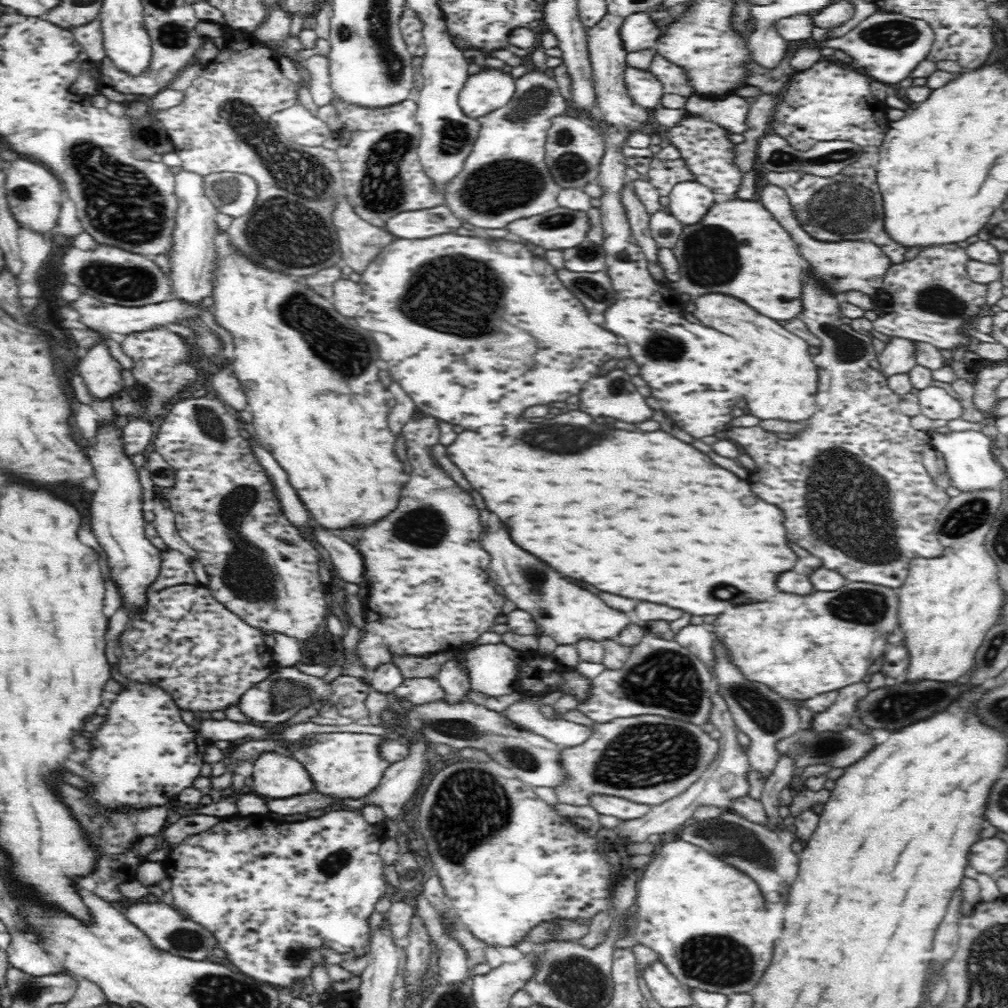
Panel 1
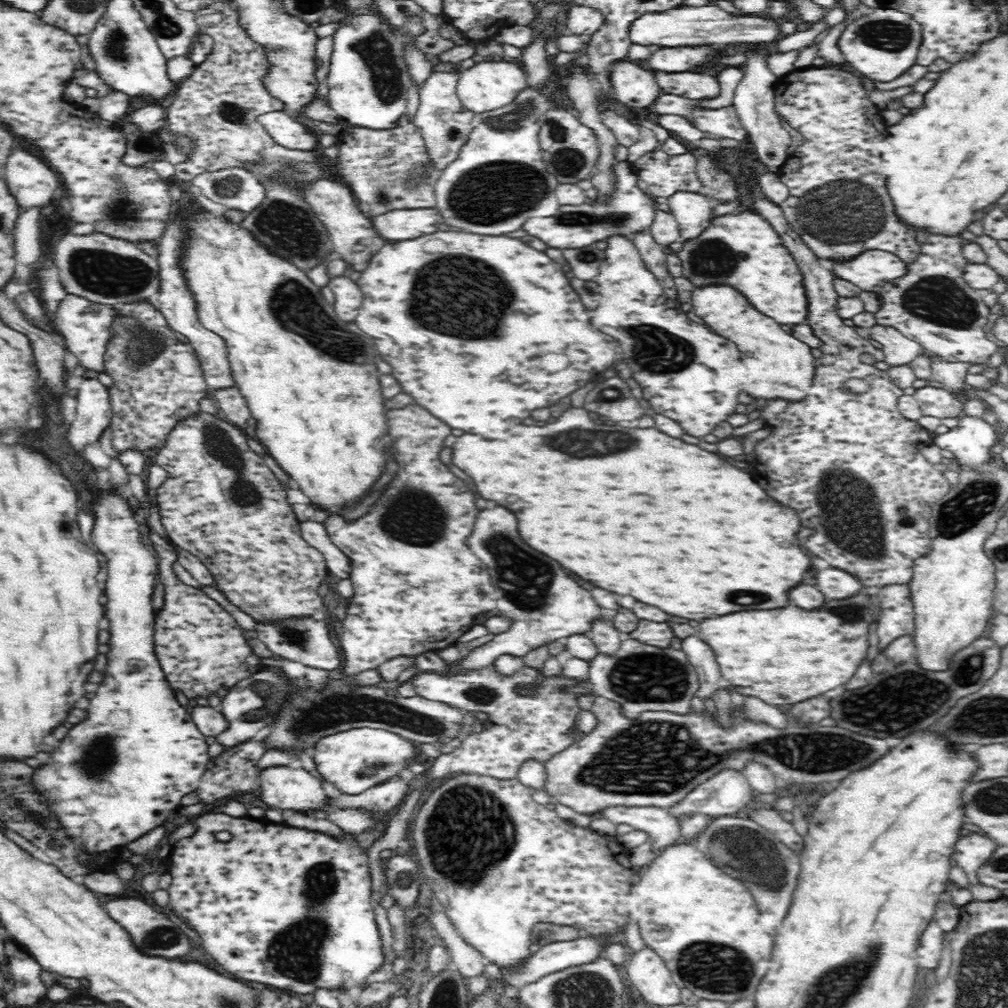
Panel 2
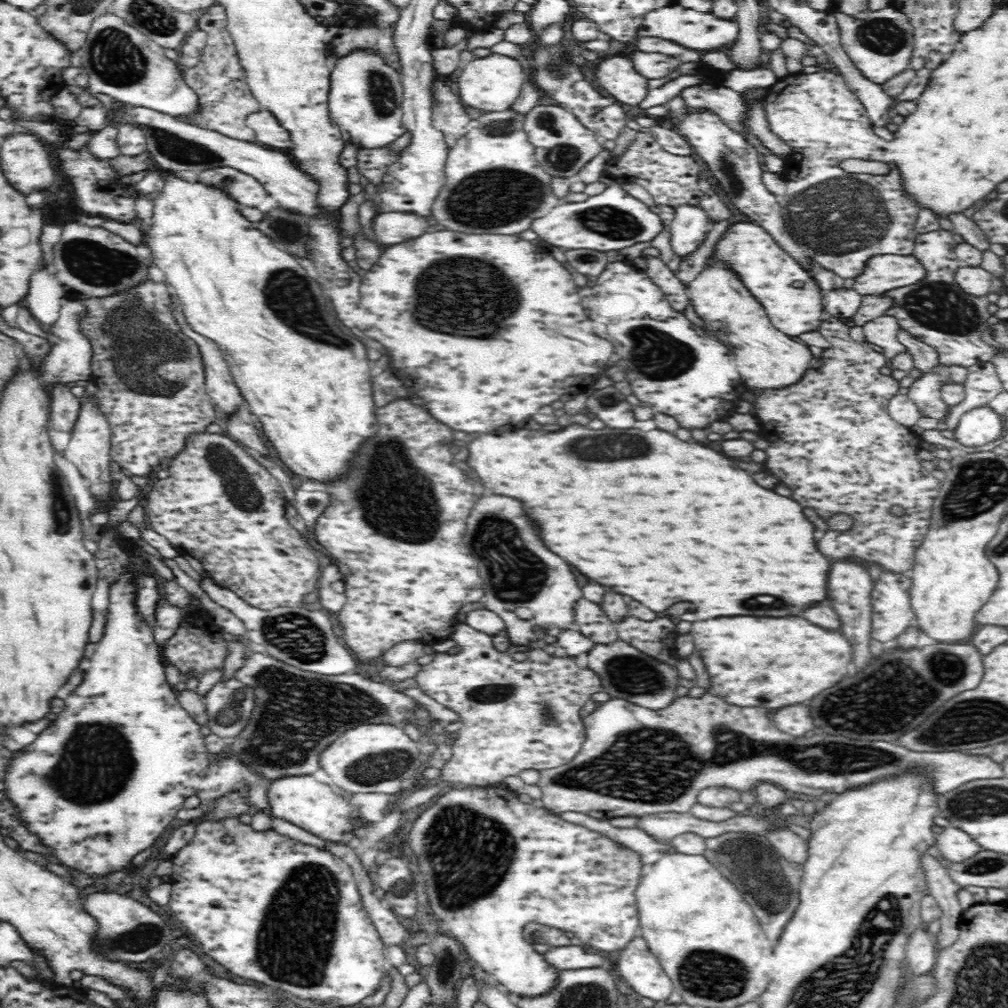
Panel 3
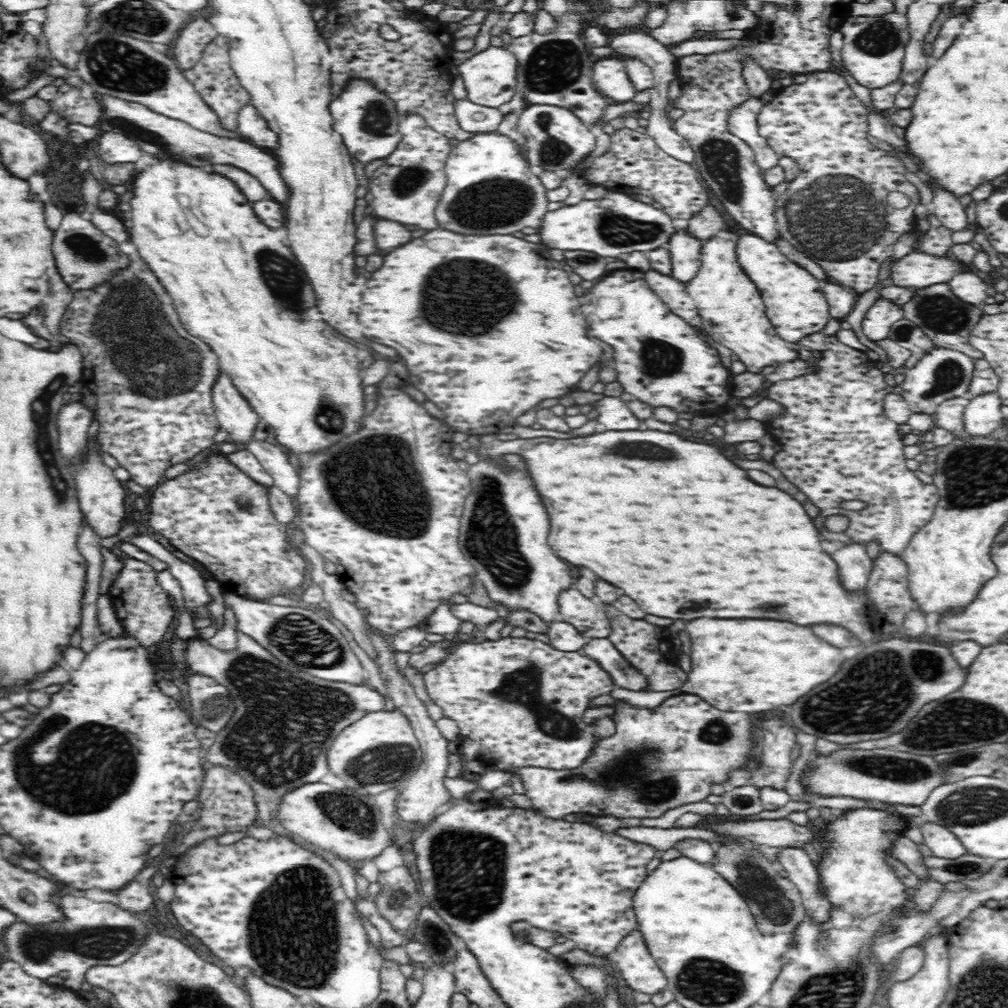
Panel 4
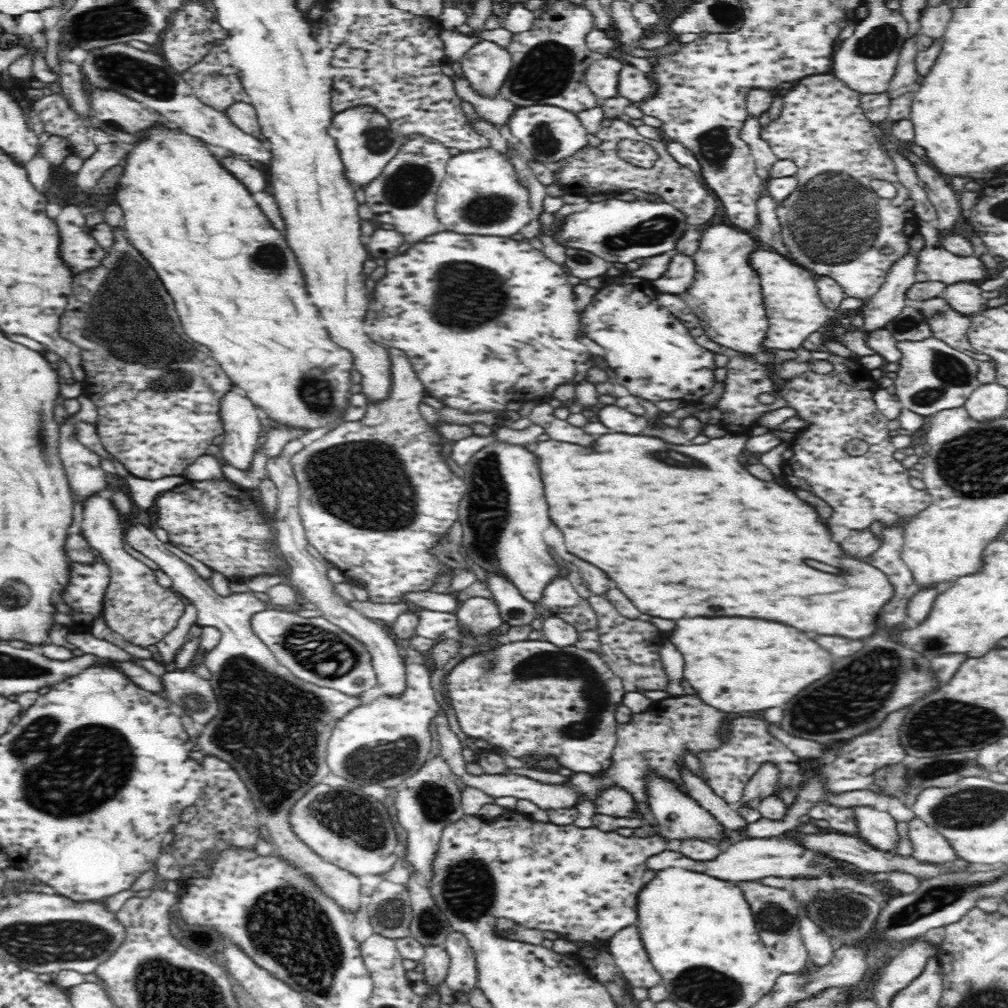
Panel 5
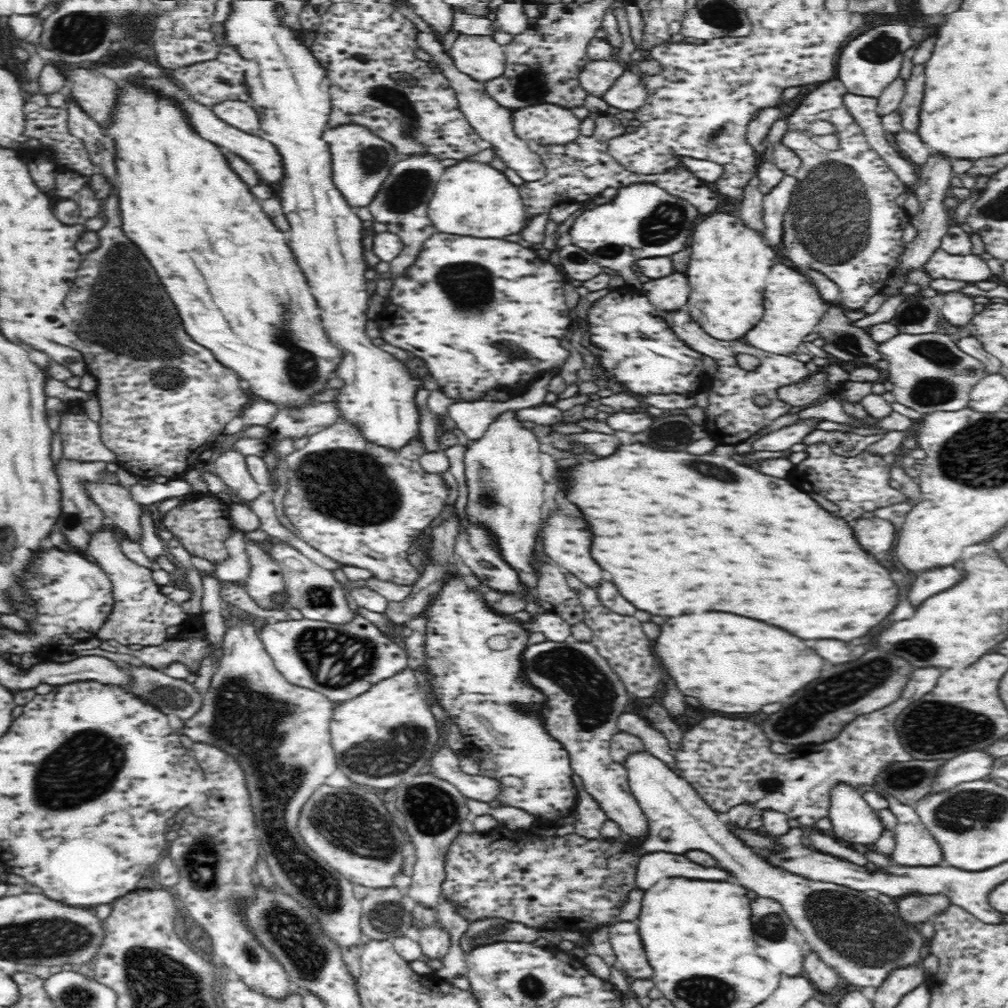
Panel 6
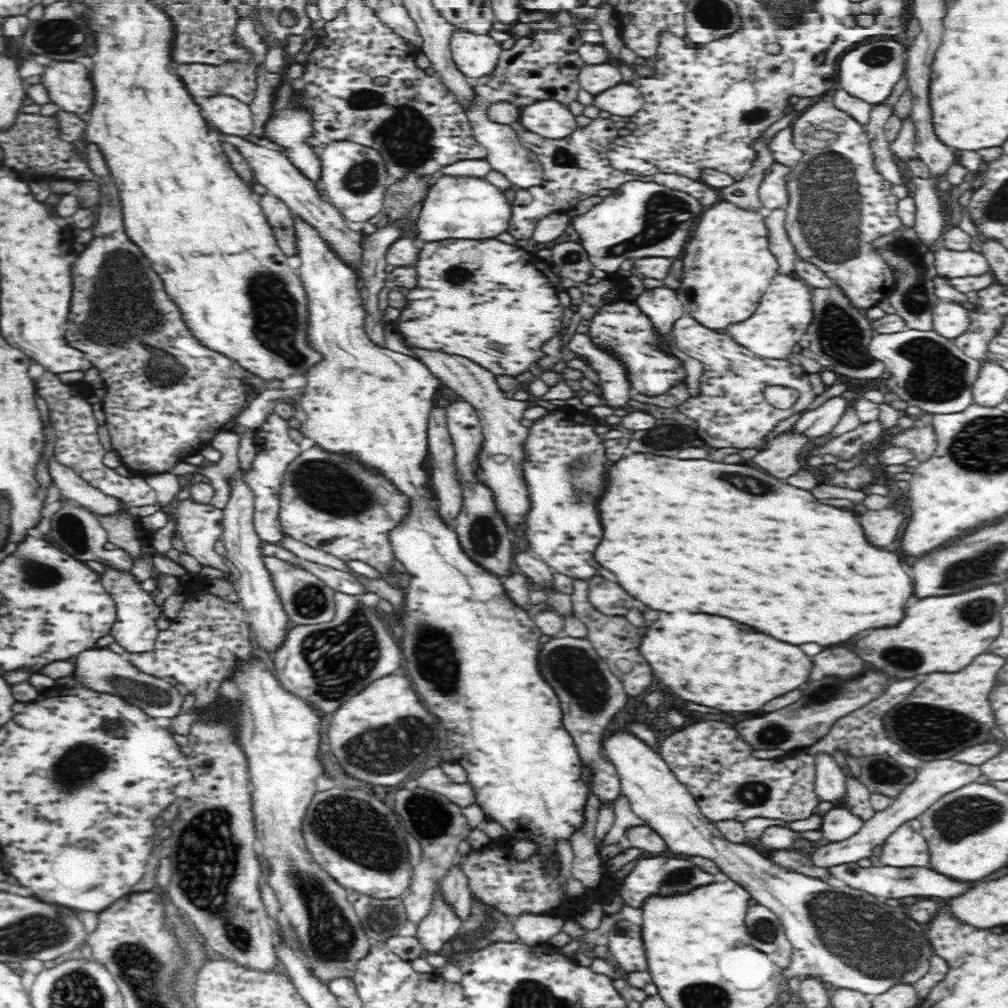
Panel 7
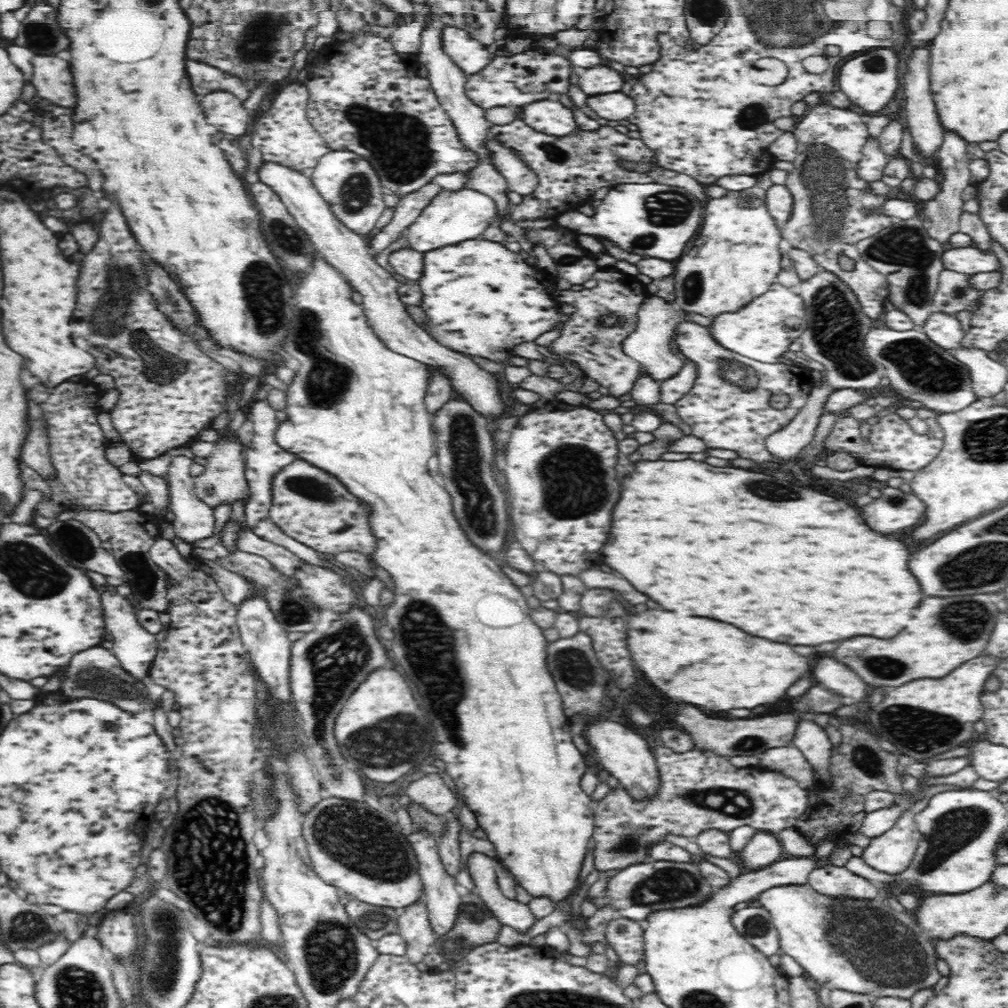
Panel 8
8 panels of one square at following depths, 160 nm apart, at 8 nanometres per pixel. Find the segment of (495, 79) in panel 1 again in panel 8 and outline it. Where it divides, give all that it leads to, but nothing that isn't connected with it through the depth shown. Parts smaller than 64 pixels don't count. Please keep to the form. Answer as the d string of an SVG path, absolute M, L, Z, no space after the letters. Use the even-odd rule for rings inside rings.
M440 25L439 39L443 54L467 75L478 72L492 59L492 48L480 44L469 32L452 25Z

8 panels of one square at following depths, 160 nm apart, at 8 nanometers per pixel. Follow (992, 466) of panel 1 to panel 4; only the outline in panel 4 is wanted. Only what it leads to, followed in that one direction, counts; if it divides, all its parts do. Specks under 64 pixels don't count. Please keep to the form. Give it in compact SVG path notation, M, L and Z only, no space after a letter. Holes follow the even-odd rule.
M997 391L968 397L964 412L966 431L972 435L985 435L992 432L998 425L1006 422L1000 408L1002 408L1002 399Z

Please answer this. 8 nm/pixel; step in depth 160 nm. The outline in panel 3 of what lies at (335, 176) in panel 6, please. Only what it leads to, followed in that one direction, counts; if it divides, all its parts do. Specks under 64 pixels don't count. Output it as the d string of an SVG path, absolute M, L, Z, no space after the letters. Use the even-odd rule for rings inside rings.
M354 50L346 58L335 60L331 69L328 108L335 125L358 149L380 150L404 136L401 125L403 101L402 75L396 74L385 62L363 50Z

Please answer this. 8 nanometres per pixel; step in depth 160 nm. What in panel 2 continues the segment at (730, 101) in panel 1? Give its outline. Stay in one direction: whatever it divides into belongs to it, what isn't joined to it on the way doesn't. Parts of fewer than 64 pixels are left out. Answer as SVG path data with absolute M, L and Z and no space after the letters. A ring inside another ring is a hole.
M732 104L720 108L697 106L692 112L692 126L704 132L704 138L710 140L734 138L748 141L747 132L742 128Z

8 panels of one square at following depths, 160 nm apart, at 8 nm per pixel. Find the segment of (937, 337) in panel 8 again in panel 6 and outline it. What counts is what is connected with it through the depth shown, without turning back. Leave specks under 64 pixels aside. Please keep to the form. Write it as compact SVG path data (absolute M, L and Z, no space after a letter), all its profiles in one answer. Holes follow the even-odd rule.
M965 291L944 293L930 299L934 301L934 305L937 306L941 318L945 322L949 322L950 326L958 326L962 329L972 320L978 309L972 296Z

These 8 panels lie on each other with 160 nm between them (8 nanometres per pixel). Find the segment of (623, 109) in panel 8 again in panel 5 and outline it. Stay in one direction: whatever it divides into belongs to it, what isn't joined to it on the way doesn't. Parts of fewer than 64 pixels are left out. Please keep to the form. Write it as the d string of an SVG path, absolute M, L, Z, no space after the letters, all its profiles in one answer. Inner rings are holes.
M625 62L618 77L617 96L626 98L634 105L652 96L653 91L652 80L643 71Z

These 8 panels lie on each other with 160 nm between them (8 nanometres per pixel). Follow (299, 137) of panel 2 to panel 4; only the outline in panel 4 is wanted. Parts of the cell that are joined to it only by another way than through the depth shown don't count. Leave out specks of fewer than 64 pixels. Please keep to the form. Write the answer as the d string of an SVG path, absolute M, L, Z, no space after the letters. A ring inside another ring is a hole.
M245 104L238 113L237 129L247 138L248 142L256 147L270 151L277 145L277 136L268 132L265 120L259 115L254 105Z

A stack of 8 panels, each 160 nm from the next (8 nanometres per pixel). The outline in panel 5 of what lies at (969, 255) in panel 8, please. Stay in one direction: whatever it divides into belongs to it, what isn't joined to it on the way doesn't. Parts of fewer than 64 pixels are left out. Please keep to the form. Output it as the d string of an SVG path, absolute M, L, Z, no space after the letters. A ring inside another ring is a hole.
M933 224L923 225L926 248L918 253L918 282L971 283L987 278L986 266L974 256L956 256L941 246L941 234Z

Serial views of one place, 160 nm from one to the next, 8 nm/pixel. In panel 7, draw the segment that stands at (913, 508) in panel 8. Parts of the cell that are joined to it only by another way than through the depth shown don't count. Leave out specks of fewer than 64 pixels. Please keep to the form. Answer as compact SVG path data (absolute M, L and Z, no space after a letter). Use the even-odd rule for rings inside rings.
M887 506L881 510L866 510L860 516L860 522L868 532L868 540L872 540L872 544L884 544L886 548L898 540L900 530L908 522L908 512L898 510L897 506Z

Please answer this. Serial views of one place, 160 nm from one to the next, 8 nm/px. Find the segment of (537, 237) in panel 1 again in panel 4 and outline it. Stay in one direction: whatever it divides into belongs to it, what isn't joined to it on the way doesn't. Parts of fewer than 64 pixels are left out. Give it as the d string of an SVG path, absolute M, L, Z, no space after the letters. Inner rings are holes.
M609 191L600 199L584 199L577 204L548 211L540 224L540 235L548 248L584 250L604 258L618 258L620 254L646 253L668 245L677 232L673 220L657 204L646 204L626 193Z

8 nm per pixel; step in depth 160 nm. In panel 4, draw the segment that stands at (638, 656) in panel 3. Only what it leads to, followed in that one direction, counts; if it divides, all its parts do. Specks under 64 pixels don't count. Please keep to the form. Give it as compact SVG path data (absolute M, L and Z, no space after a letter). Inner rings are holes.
M592 637L578 652L596 659L606 669L616 686L630 690L646 690L645 678L624 658L607 639Z

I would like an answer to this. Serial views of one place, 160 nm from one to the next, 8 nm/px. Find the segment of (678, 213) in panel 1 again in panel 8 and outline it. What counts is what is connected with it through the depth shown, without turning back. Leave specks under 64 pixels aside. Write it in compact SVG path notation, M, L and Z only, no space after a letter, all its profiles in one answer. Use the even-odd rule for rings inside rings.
M652 296L652 300L646 302L644 310L638 312L636 328L623 340L623 352L632 360L640 362L641 374L648 378L654 378L661 383L672 376L676 376L683 366L680 355L670 348L670 340L674 336L675 327L680 321L686 320L684 314L676 314L672 306L668 306L664 300Z

